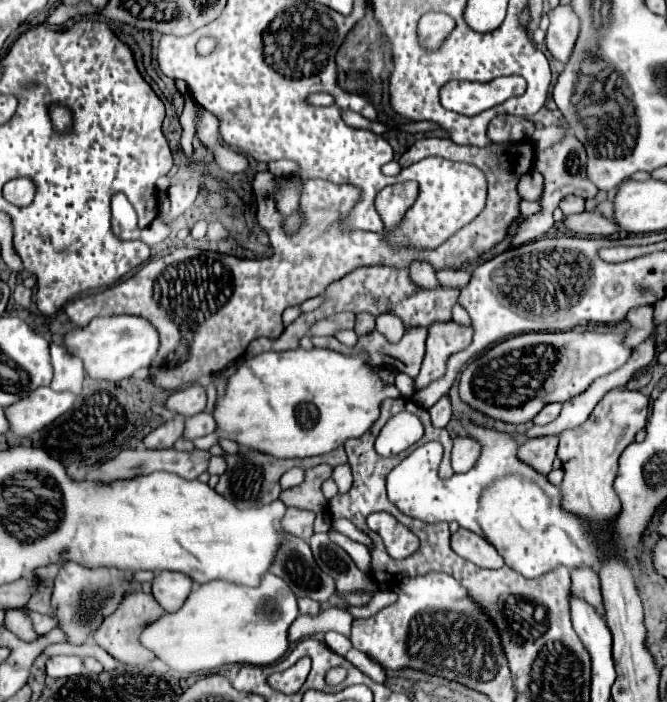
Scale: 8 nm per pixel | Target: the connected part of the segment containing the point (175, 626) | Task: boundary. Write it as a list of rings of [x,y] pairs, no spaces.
[[[267,574],[257,588],[213,580],[193,590],[179,612],[149,624],[141,642],[177,672],[215,670],[225,664],[269,666],[285,654],[287,630],[297,616],[297,596],[275,574]]]

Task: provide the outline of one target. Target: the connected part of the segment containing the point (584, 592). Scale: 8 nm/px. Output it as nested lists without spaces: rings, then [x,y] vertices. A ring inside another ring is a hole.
[[[577,568],[571,572],[571,582],[573,582],[573,594],[589,602],[589,606],[593,606],[601,616],[605,616],[601,590],[599,590],[601,588],[599,576],[589,568]]]

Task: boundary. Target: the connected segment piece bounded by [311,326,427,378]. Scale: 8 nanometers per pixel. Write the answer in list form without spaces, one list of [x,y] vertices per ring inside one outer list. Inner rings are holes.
[[[417,326],[417,328],[407,328],[405,334],[403,334],[403,338],[401,338],[397,344],[391,344],[391,342],[389,342],[381,332],[377,332],[377,330],[359,336],[359,340],[357,340],[357,344],[355,344],[353,348],[343,346],[341,342],[337,342],[337,340],[331,338],[331,336],[329,336],[329,338],[311,338],[311,342],[313,342],[313,346],[317,346],[317,348],[331,348],[331,350],[337,350],[337,352],[343,352],[343,354],[357,354],[357,352],[361,352],[361,350],[369,350],[369,362],[371,362],[373,366],[377,366],[377,368],[391,368],[391,370],[397,370],[397,372],[403,372],[403,374],[415,378],[415,376],[419,374],[419,366],[421,366],[421,360],[423,360],[423,356],[425,356],[425,338],[427,338],[427,328],[419,328],[419,326]]]

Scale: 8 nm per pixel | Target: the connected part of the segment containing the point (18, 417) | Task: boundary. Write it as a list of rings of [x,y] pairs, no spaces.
[[[49,386],[33,390],[27,398],[7,406],[7,418],[11,432],[17,436],[29,436],[49,426],[55,418],[65,414],[77,400],[73,392],[55,392]]]

